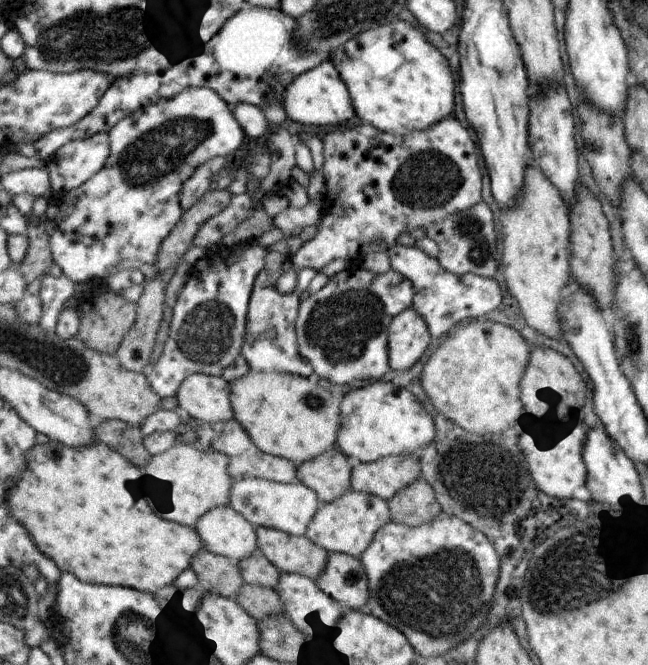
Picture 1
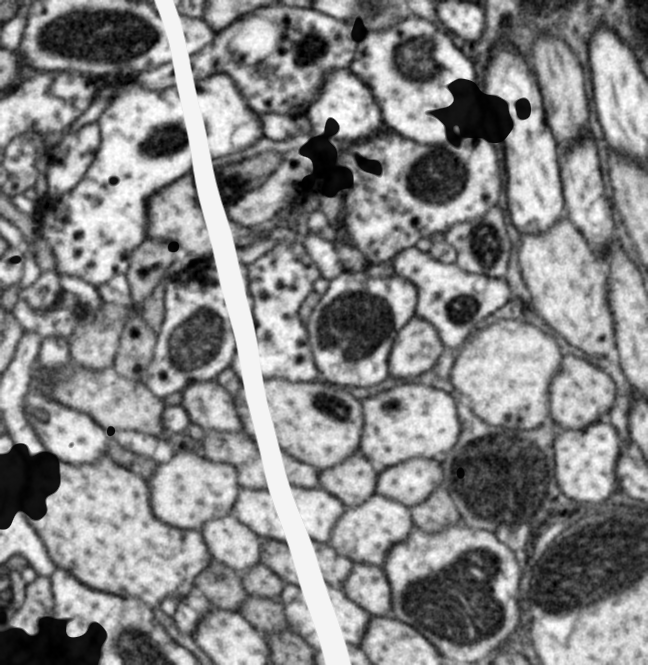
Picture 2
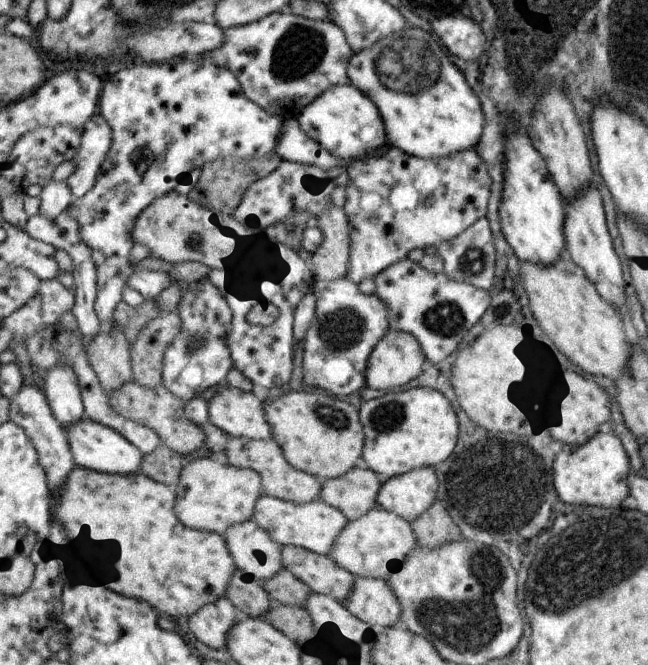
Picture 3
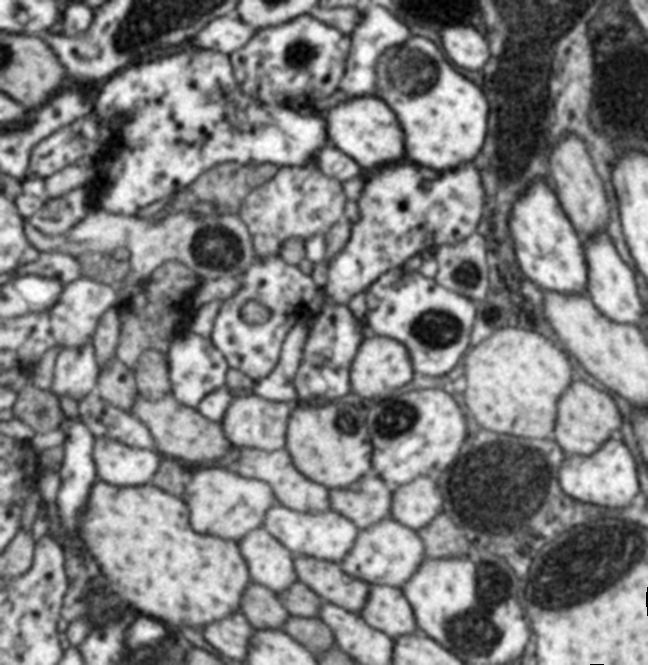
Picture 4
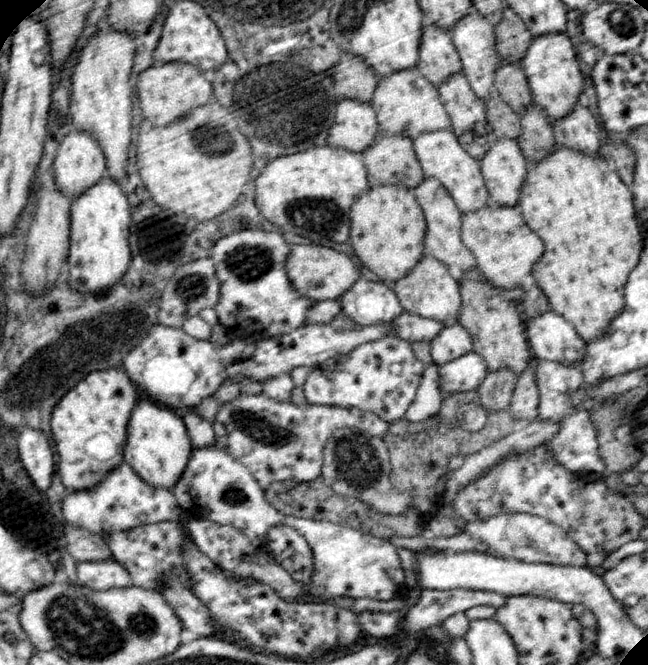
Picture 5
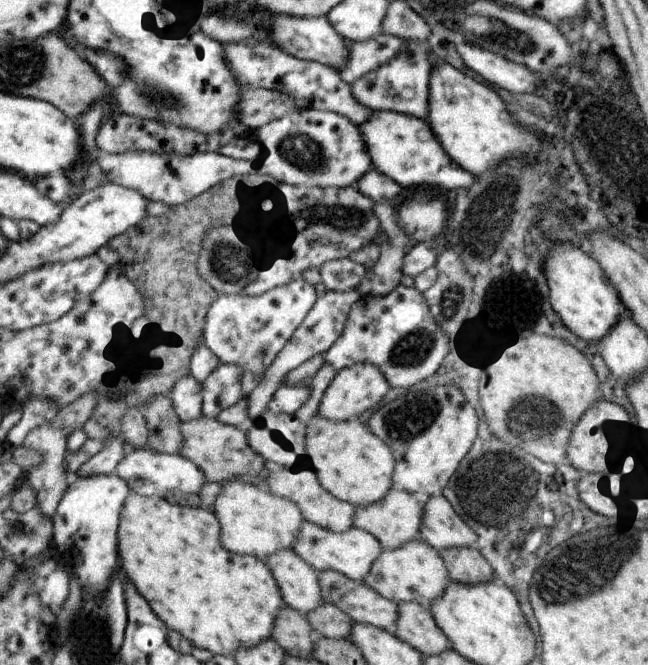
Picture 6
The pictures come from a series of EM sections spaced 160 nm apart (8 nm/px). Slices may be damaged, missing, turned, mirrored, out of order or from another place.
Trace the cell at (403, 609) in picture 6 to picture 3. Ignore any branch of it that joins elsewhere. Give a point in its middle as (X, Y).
(374, 601)

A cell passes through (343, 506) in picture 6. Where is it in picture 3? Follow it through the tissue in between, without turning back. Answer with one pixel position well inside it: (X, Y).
(280, 479)

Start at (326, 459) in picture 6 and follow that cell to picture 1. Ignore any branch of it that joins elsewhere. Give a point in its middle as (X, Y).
(288, 415)

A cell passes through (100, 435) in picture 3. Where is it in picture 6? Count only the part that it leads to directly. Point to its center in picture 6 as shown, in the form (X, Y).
(151, 474)

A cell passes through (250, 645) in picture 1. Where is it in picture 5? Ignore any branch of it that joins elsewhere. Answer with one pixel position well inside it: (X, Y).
(555, 81)

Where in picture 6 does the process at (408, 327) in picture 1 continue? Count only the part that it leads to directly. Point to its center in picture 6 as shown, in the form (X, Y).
(354, 390)

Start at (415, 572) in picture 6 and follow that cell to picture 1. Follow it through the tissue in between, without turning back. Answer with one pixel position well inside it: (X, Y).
(348, 525)

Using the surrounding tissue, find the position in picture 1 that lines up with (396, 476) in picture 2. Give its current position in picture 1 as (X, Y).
(385, 479)

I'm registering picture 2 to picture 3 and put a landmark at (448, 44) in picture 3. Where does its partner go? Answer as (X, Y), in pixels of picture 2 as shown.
(464, 39)

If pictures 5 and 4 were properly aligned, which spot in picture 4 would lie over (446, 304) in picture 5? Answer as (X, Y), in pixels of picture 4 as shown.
(245, 430)

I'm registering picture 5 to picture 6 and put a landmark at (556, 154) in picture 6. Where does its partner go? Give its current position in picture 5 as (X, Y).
(31, 330)

